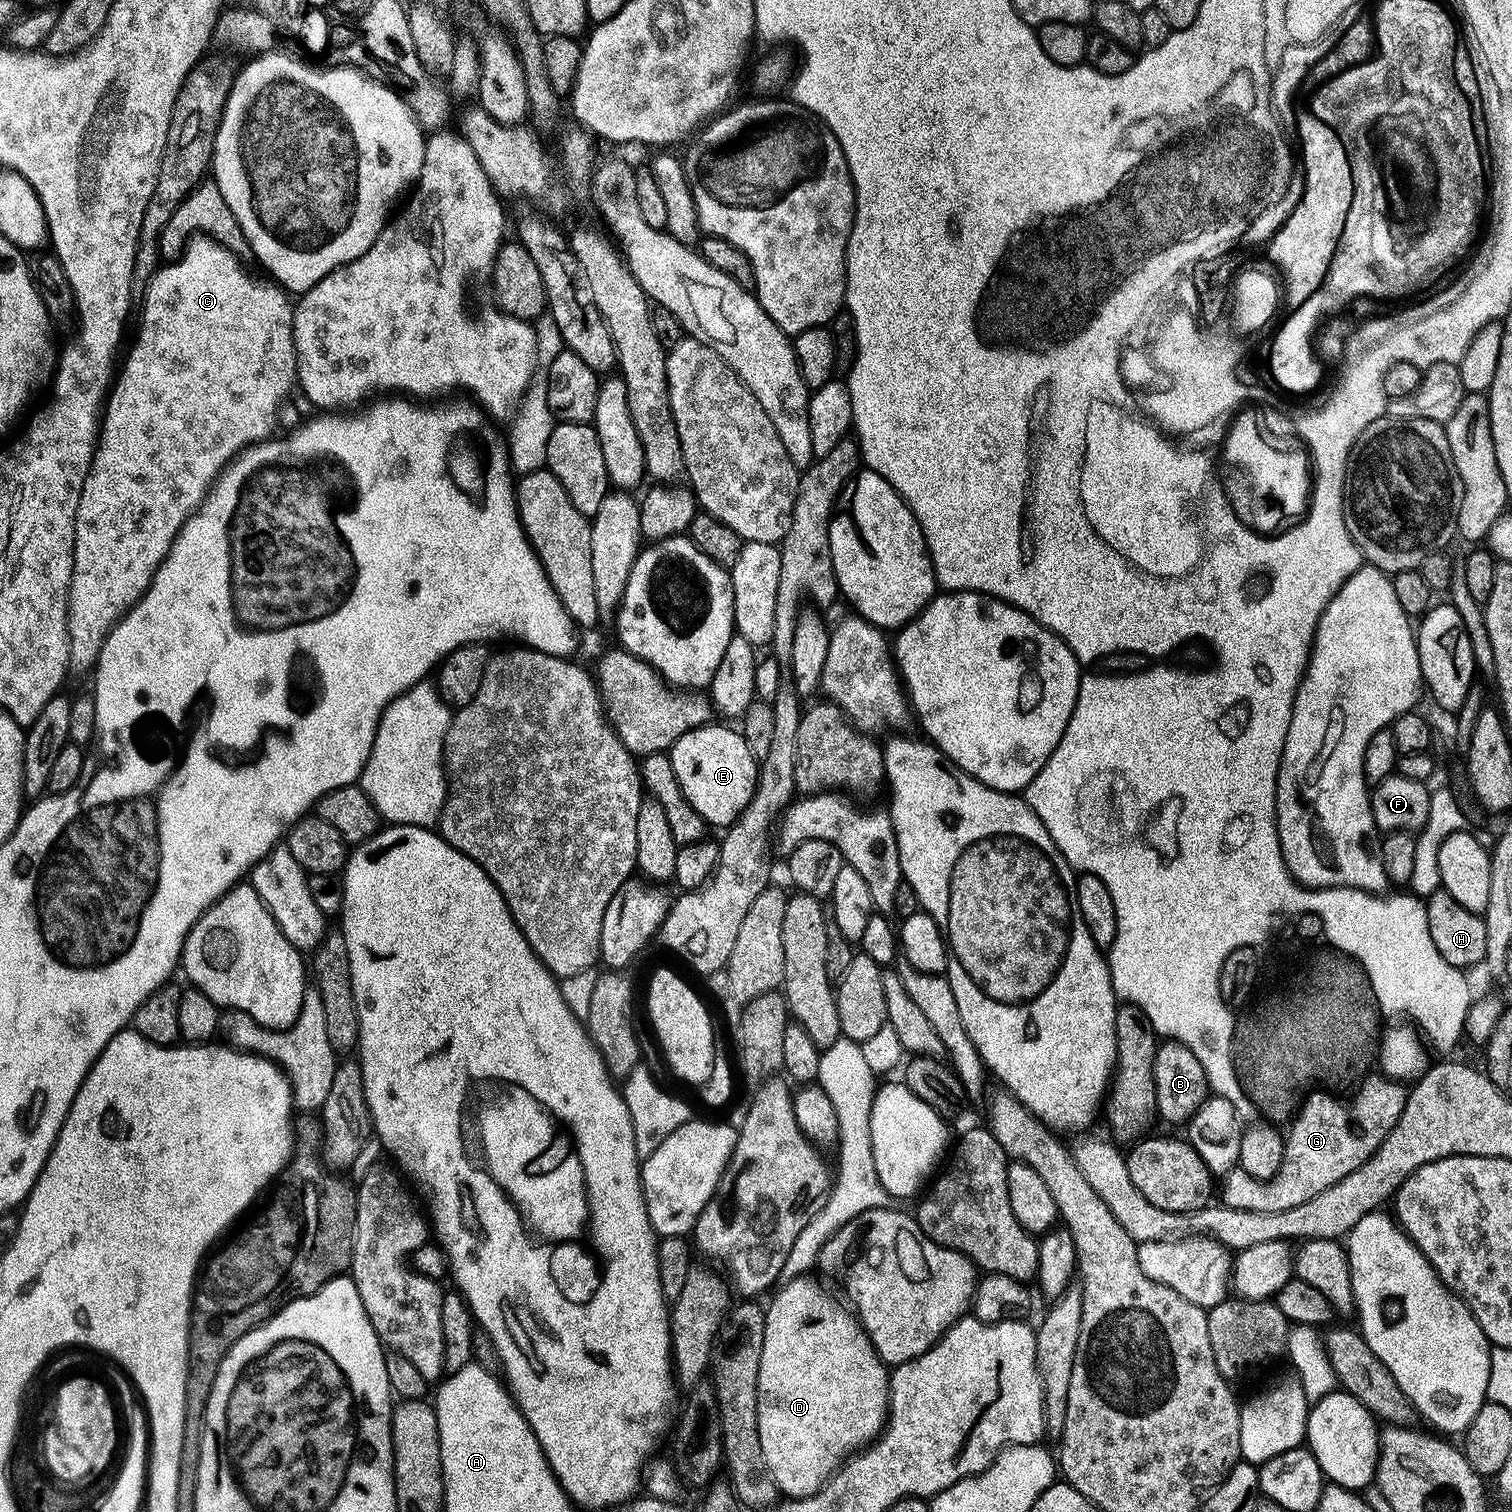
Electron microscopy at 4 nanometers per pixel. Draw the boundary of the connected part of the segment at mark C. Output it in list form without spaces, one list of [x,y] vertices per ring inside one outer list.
[[[197,235],[194,239],[191,239],[185,247],[183,255],[179,260],[173,260],[160,266],[153,273],[150,280],[147,281],[146,287],[148,289],[144,292],[144,309],[140,312],[140,329],[136,332],[136,341],[132,344],[132,349],[128,352],[128,357],[123,357],[122,367],[119,369],[118,377],[115,379],[114,385],[110,390],[110,395],[106,401],[106,407],[102,413],[102,427],[98,437],[98,443],[96,446],[96,452],[92,456],[92,465],[90,470],[86,474],[86,482],[82,486],[82,498],[78,502],[78,514],[76,515],[76,525],[74,526],[74,574],[70,580],[70,594],[68,595],[68,637],[70,638],[70,658],[68,659],[69,669],[73,673],[75,672],[88,672],[91,673],[96,667],[96,663],[100,661],[100,651],[104,645],[104,640],[112,633],[112,628],[120,620],[121,616],[128,611],[129,608],[133,608],[140,599],[144,597],[144,591],[151,586],[153,578],[156,576],[156,572],[160,569],[160,563],[168,557],[168,551],[172,548],[172,543],[176,541],[176,535],[182,530],[188,519],[199,512],[201,504],[212,491],[212,485],[216,483],[216,479],[220,477],[220,473],[244,451],[245,448],[249,448],[251,444],[260,444],[264,440],[269,439],[273,435],[272,432],[276,428],[276,422],[281,419],[281,409],[285,407],[287,397],[291,394],[292,388],[297,387],[298,381],[296,378],[296,343],[294,342],[294,334],[292,333],[292,309],[294,307],[293,301],[290,299],[289,293],[285,289],[281,288],[279,284],[273,282],[271,279],[263,278],[259,280],[256,276],[251,276],[250,273],[244,269],[245,261],[236,253],[232,252],[226,246],[222,246],[216,240],[210,240],[207,236]]]

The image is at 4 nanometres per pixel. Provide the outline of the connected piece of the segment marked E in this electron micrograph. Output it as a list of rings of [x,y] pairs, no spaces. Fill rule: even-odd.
[[[709,722],[700,728],[690,730],[678,738],[670,749],[674,774],[682,794],[702,814],[710,826],[716,824],[720,830],[727,829],[746,810],[756,789],[758,759],[747,746],[746,738],[735,727],[727,728],[724,724]]]

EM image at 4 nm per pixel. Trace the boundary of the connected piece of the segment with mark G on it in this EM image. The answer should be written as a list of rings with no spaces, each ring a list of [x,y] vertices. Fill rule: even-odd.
[[[1369,1074],[1360,1081],[1355,1092],[1356,1097],[1348,1105],[1335,1100],[1331,1091],[1311,1092],[1287,1129],[1278,1175],[1272,1180],[1259,1180],[1250,1178],[1250,1174],[1239,1166],[1232,1168],[1222,1177],[1223,1203],[1229,1208],[1251,1212],[1290,1210],[1302,1206],[1302,1202],[1334,1186],[1334,1182],[1346,1178],[1346,1174],[1365,1164],[1398,1122],[1406,1106],[1408,1088],[1391,1076]]]

